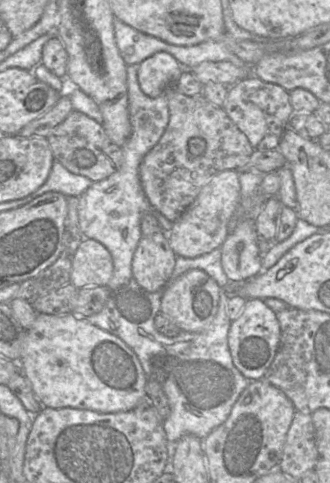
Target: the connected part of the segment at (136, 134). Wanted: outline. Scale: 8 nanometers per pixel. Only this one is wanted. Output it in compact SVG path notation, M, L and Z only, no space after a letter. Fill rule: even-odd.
M117 18L113 21L114 37L117 48L126 66L128 111L131 134L122 149L122 163L115 173L106 179L93 182L80 195L78 204L79 228L84 239L93 239L104 245L113 260L113 274L108 284L110 295L104 308L94 315L85 317L92 325L107 331L123 340L138 357L147 378L155 379L162 387L170 405L170 414L163 420L166 438L170 445L184 435L191 434L199 439L205 438L211 431L226 421L233 405L240 394L248 386L250 380L244 377L234 366L228 347L228 332L231 320L227 314L228 297L221 292L216 316L209 328L201 332L181 331L177 336L167 337L158 332L154 326L154 318L160 313L163 290L149 292L139 286L132 274L132 259L137 245L142 238L141 219L146 213L155 209L146 198L140 183L139 166L146 153L159 141L169 122L167 98L163 94L156 98L145 95L140 89L137 68L138 64L157 52L166 52L173 56L184 69L192 69L204 61L228 61L236 56L221 42L206 41L191 46L169 44L159 38L140 32Z

